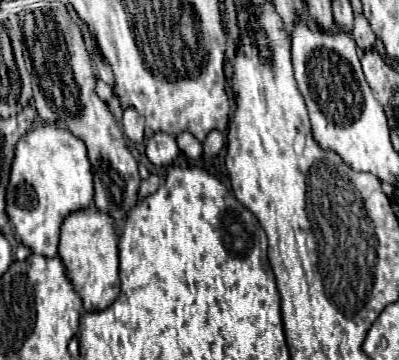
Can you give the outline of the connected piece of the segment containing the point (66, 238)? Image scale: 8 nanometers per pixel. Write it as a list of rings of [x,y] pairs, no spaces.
[[[94,205],[70,213],[62,223],[58,257],[64,263],[66,277],[84,303],[84,311],[102,311],[120,295],[118,279],[118,239],[112,219],[98,211]]]

